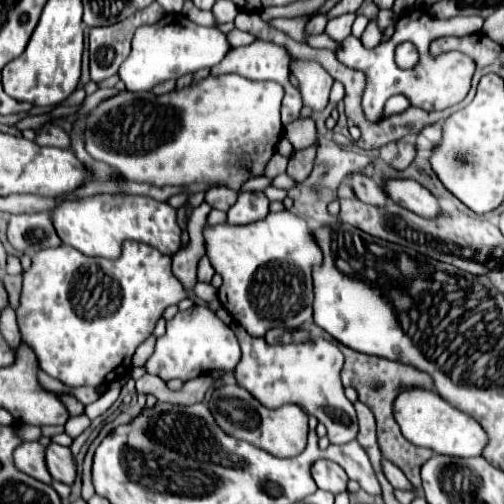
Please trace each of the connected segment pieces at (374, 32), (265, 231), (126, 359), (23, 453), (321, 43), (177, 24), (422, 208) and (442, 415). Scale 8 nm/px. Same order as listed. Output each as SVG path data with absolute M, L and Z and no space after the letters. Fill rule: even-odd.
M371 20L369 26L365 28L363 36L361 36L361 44L363 44L365 48L375 48L379 42L381 42L381 32L379 32L375 20Z
M289 210L269 212L263 220L251 222L247 226L233 224L215 224L203 226L203 238L207 248L207 258L215 272L223 278L219 288L219 302L233 316L237 324L241 324L251 336L263 336L267 330L283 326L283 328L299 328L303 322L313 320L313 280L311 266L321 264L321 250L315 246L311 238L311 230L307 222Z
M127 240L123 244L123 256L111 262L89 258L75 248L61 244L57 248L39 250L33 256L31 268L23 272L23 290L15 314L21 340L35 352L41 370L45 370L51 378L61 380L69 388L101 386L131 372L135 348L153 334L153 328L163 316L165 308L179 304L185 298L195 300L195 294L173 276L171 258L147 244Z
M23 442L15 450L13 458L15 458L15 466L21 472L25 472L45 484L53 482L47 466L45 466L45 446L41 446L39 442Z
M322 33L317 36L305 36L305 42L313 47L319 49L329 49L333 52L336 52L340 47L340 43L332 40L326 33Z
M165 14L151 26L137 28L131 44L131 54L119 68L119 76L129 92L147 92L165 80L177 80L187 72L213 68L231 50L227 38L217 28L197 26L183 14Z
M389 178L389 180L383 180L381 188L395 204L409 208L417 214L423 214L425 218L429 216L435 218L441 212L437 198L415 180L399 180L399 178L391 180Z
M411 388L405 390L397 396L393 402L393 416L395 422L401 428L401 434L413 444L421 448L431 448L435 454L445 454L445 456L459 456L459 458L469 458L469 456L481 456L481 450L485 448L487 434L479 426L475 418L469 414L449 406L437 392L433 390L421 390L421 388Z

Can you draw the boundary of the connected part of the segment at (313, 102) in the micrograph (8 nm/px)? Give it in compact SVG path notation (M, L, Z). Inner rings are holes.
M293 60L291 72L299 80L303 104L313 108L315 112L323 110L329 102L329 92L331 92L331 86L333 86L333 78L327 74L327 70L317 62Z

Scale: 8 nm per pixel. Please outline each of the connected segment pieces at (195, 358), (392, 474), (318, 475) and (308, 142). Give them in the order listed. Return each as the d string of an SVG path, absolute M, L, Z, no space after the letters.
M193 306L189 310L177 312L173 320L167 322L167 334L157 338L155 352L147 360L145 368L149 374L159 376L161 380L179 378L183 382L193 380L197 376L209 374L215 368L223 368L231 372L241 358L241 348L235 332L225 326L209 308Z
M383 462L383 472L385 472L387 480L391 482L391 486L395 486L395 488L399 488L399 490L413 490L411 482L405 478L405 474L403 474L397 466L393 466L393 464L389 464L389 462Z
M319 460L313 464L313 480L315 484L321 488L321 490L327 490L331 494L339 494L339 492L345 492L347 490L347 474L345 470L335 464L335 462L329 462L329 460Z
M297 118L289 126L285 126L285 136L289 138L289 142L293 144L295 150L309 148L309 146L317 144L315 122L311 118Z

